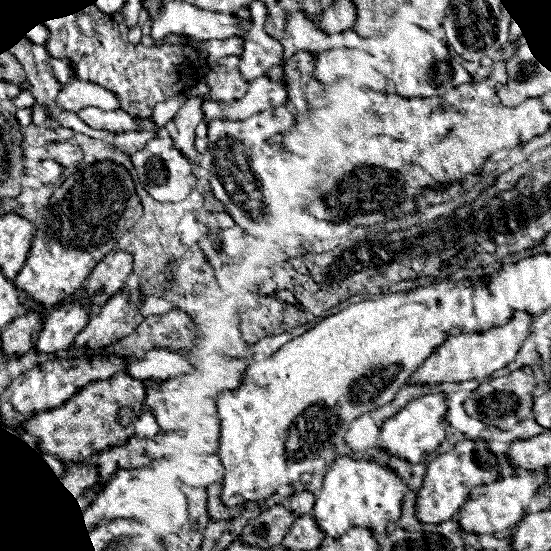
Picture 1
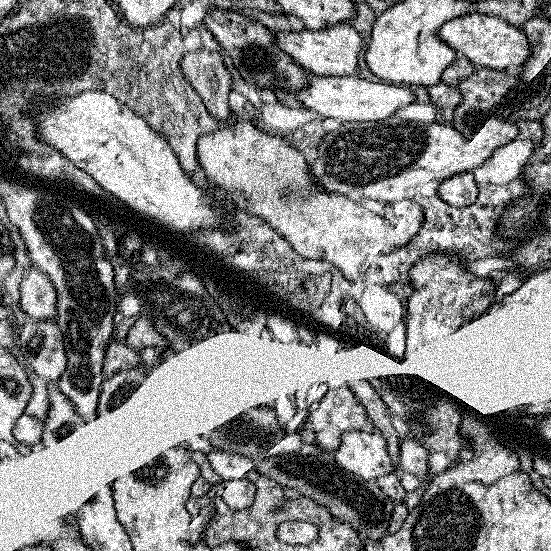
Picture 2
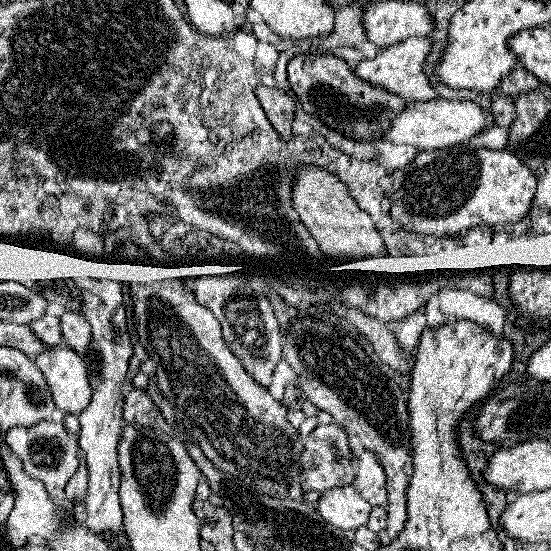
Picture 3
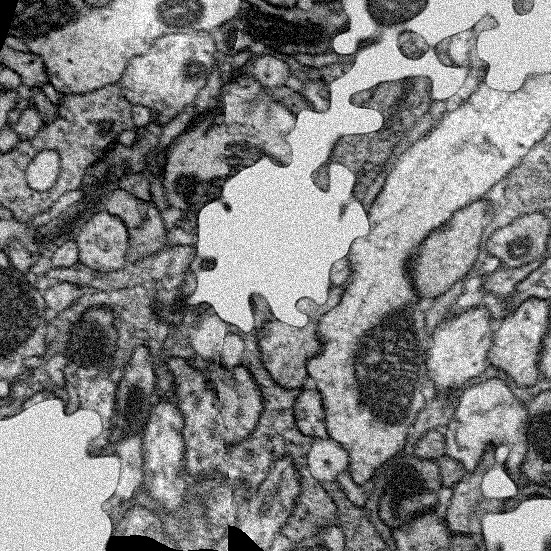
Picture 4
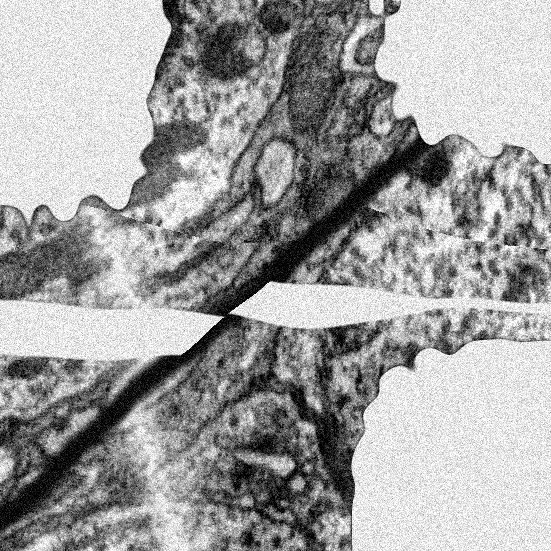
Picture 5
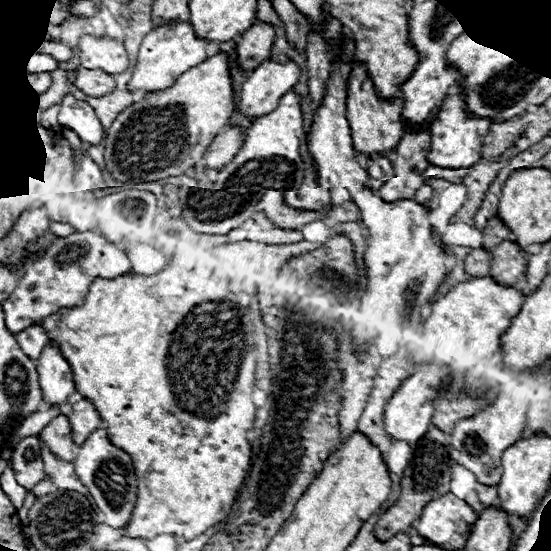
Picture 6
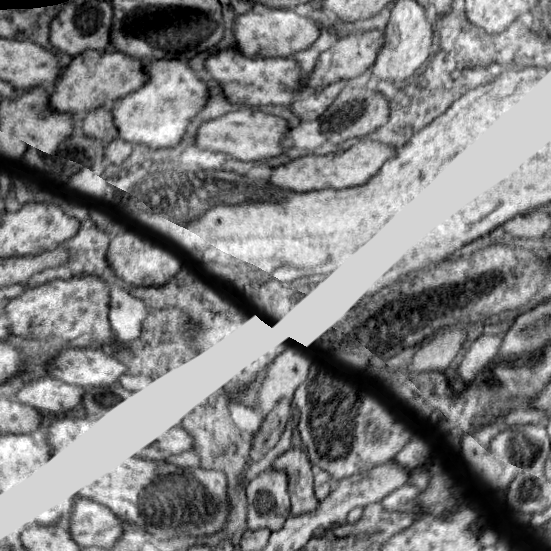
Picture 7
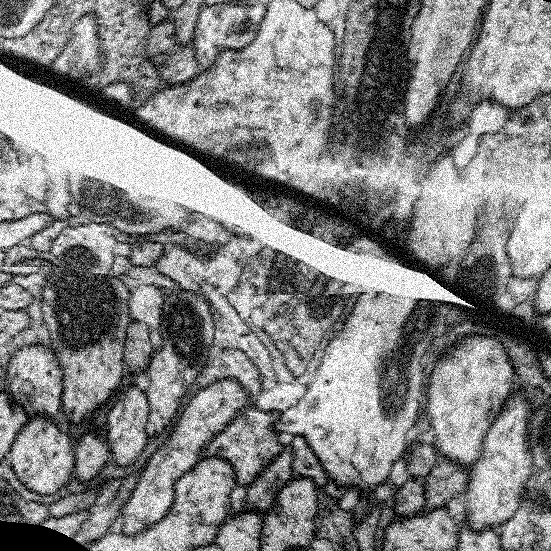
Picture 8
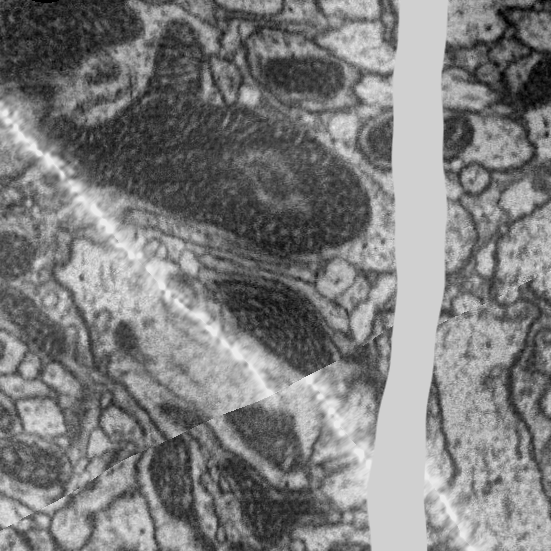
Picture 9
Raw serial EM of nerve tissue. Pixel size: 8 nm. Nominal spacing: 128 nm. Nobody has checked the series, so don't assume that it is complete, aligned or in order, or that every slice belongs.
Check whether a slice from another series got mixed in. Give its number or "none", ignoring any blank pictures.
5

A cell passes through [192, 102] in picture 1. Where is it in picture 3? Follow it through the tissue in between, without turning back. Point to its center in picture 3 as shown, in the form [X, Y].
[326, 463]

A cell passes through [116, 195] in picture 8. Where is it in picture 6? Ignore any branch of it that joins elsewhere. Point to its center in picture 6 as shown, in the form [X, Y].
[60, 275]

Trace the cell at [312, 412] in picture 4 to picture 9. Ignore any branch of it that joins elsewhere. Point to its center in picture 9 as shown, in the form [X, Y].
[473, 179]

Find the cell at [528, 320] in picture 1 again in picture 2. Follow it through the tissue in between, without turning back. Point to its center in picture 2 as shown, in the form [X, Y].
[264, 173]

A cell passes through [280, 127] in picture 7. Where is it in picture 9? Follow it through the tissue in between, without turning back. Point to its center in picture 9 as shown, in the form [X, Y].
[455, 89]

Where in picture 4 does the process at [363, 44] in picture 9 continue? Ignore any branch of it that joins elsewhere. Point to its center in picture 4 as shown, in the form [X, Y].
[515, 350]

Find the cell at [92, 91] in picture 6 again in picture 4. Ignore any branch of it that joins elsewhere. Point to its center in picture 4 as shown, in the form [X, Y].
[172, 260]

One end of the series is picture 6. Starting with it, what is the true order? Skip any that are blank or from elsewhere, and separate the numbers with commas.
6, 8, 1, 7, 4, 2, 3, 9

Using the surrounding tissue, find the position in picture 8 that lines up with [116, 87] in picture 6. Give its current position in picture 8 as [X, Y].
[15, 302]

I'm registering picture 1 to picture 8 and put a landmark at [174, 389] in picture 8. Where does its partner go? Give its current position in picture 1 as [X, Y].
[130, 309]

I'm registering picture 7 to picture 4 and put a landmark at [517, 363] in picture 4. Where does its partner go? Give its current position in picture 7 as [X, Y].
[214, 73]

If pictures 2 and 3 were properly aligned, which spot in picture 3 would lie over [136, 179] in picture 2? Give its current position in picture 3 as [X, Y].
[186, 172]

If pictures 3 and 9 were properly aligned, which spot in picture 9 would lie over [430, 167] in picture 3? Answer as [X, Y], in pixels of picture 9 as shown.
[367, 128]

